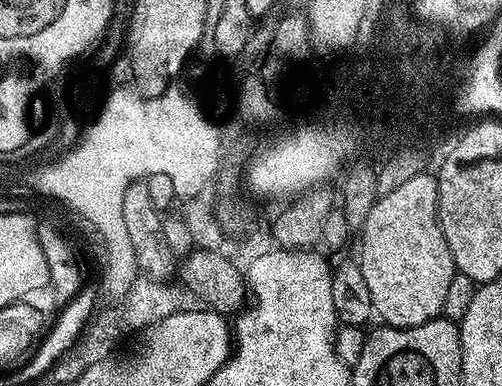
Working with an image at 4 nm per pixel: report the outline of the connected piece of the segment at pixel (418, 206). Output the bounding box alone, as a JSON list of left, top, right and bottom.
[358,171,457,329]

